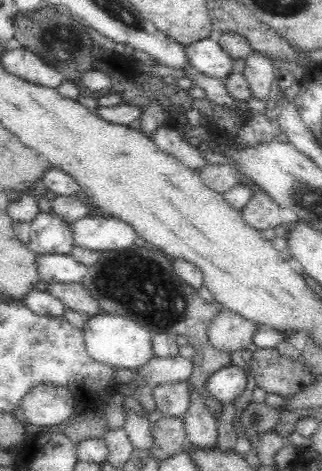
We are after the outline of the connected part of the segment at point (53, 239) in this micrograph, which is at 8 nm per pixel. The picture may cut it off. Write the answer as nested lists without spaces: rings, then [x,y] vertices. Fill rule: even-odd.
[[[53,211],[40,212],[31,222],[30,252],[68,254],[73,246],[70,224]]]

